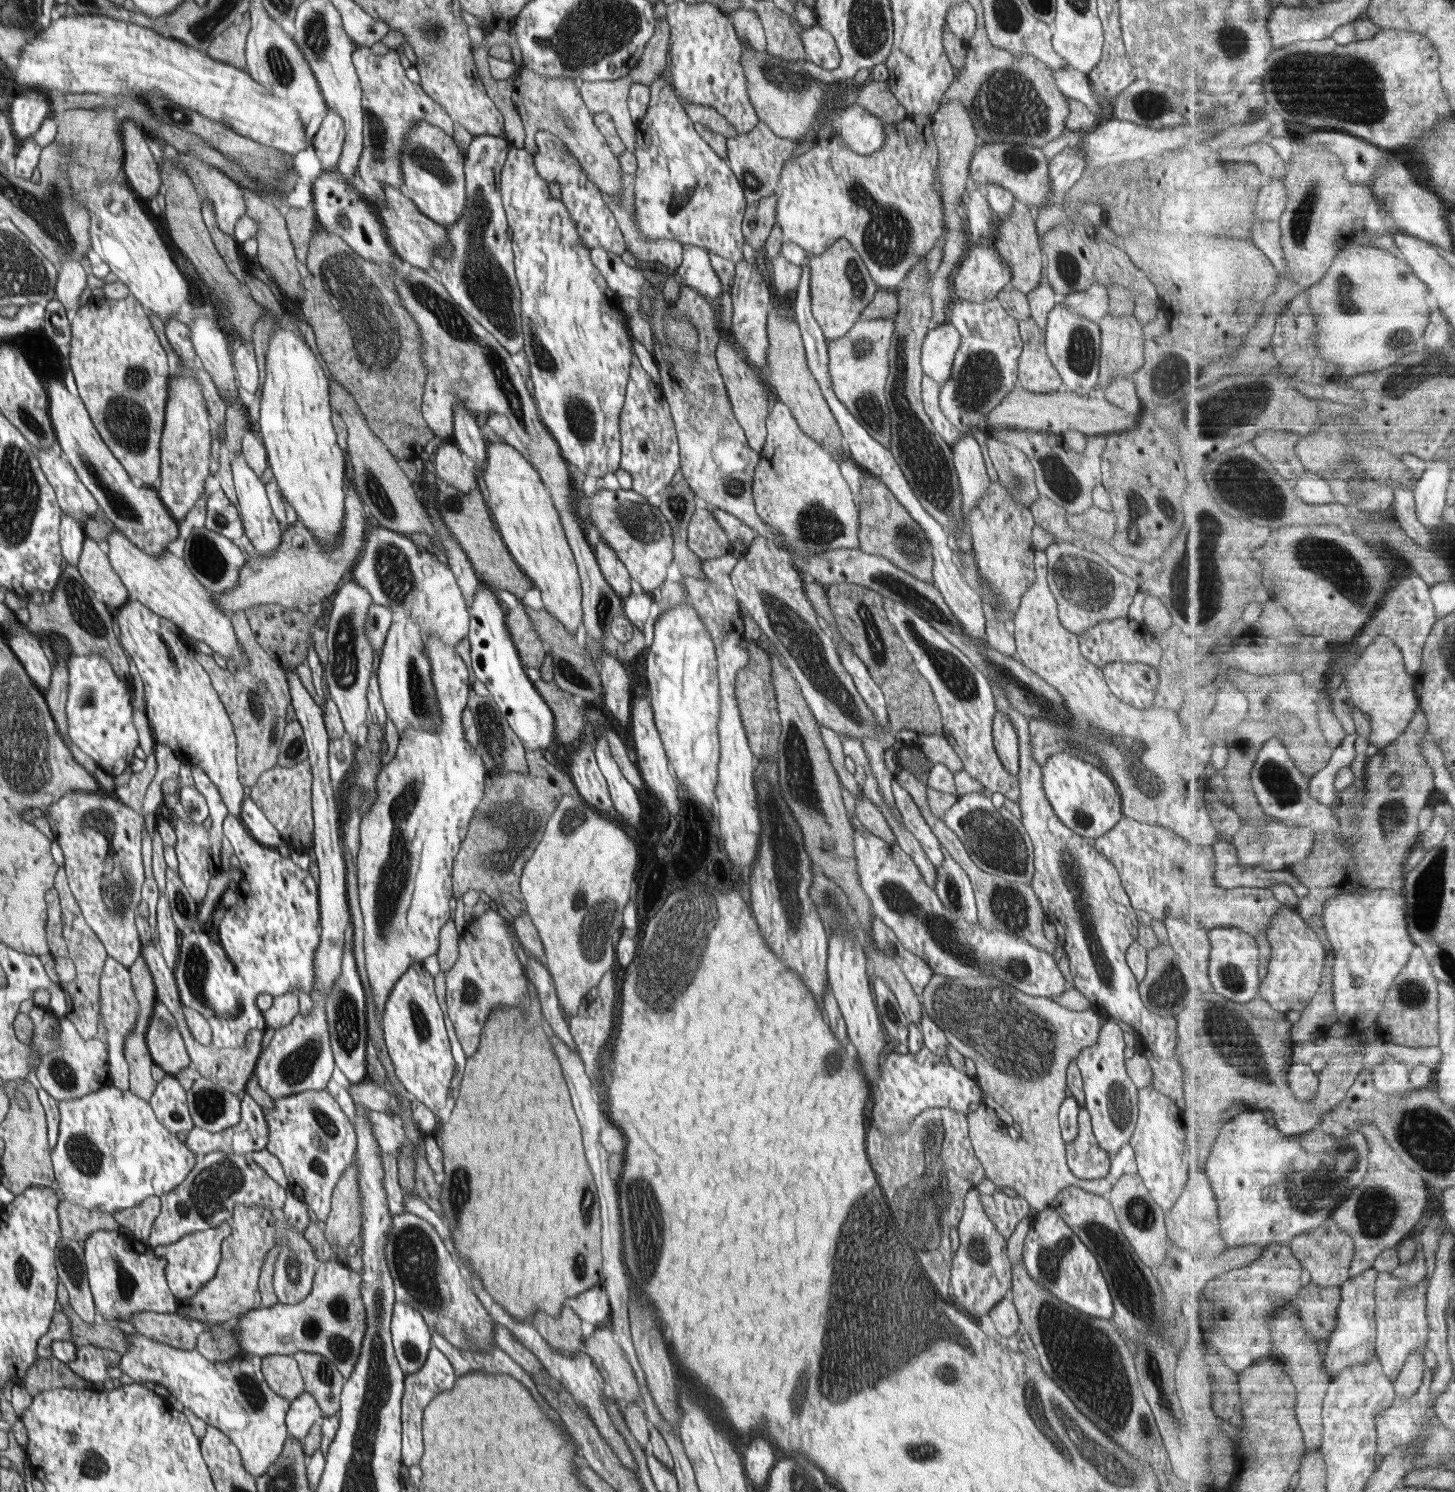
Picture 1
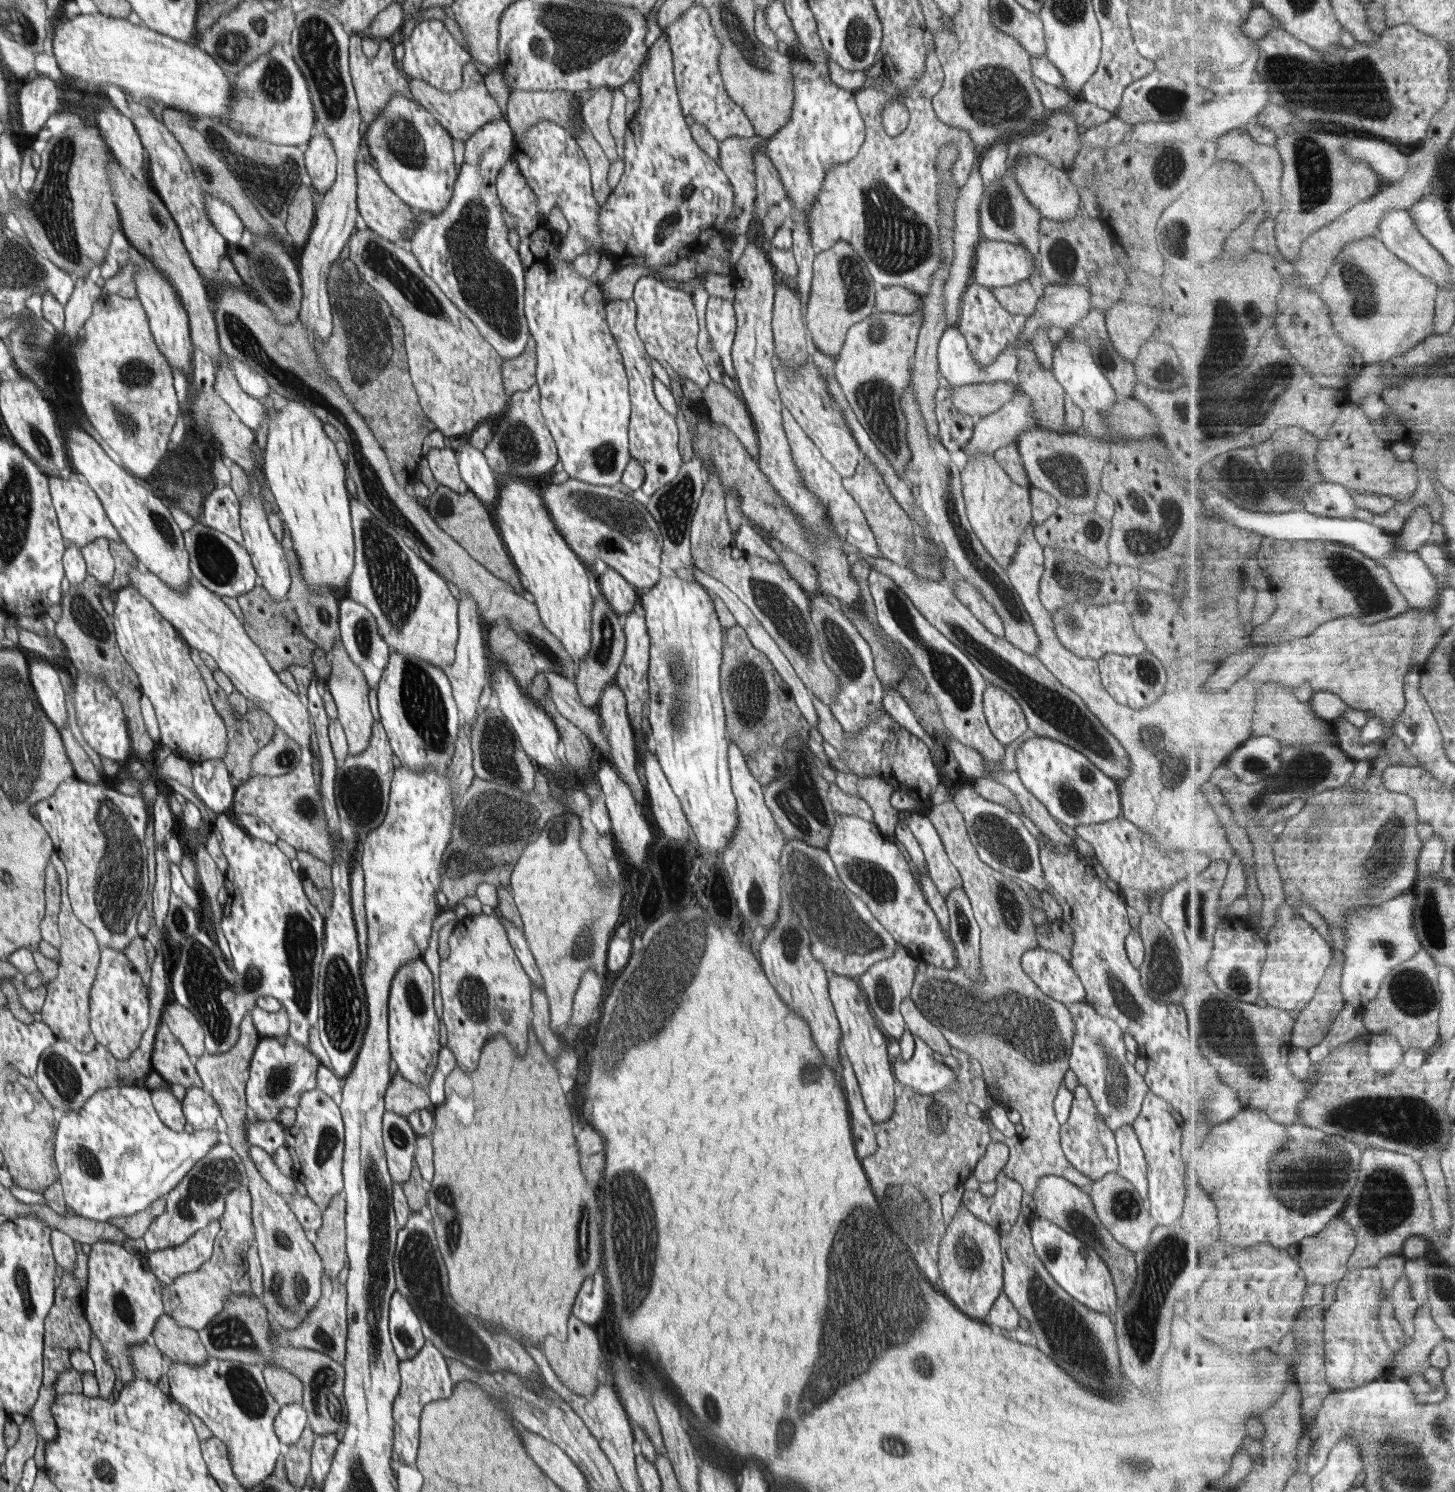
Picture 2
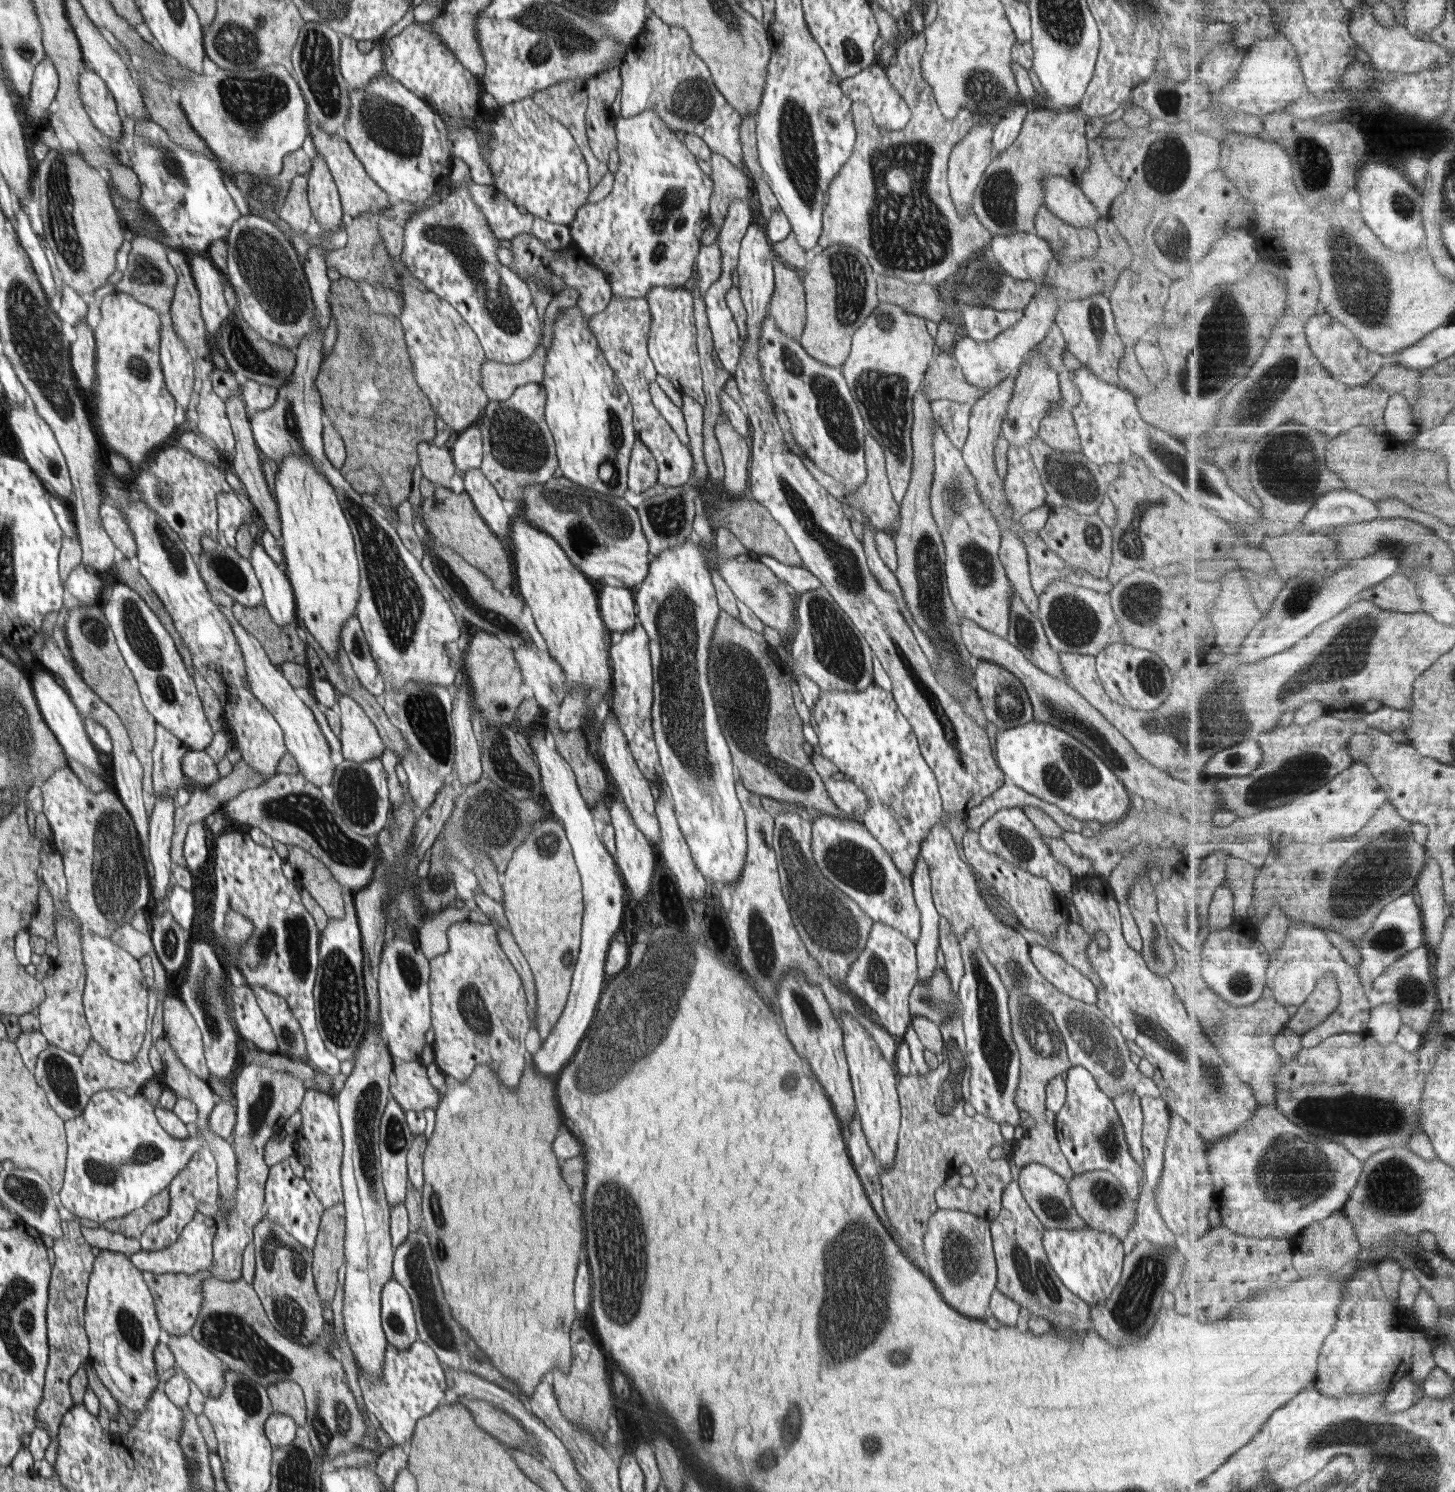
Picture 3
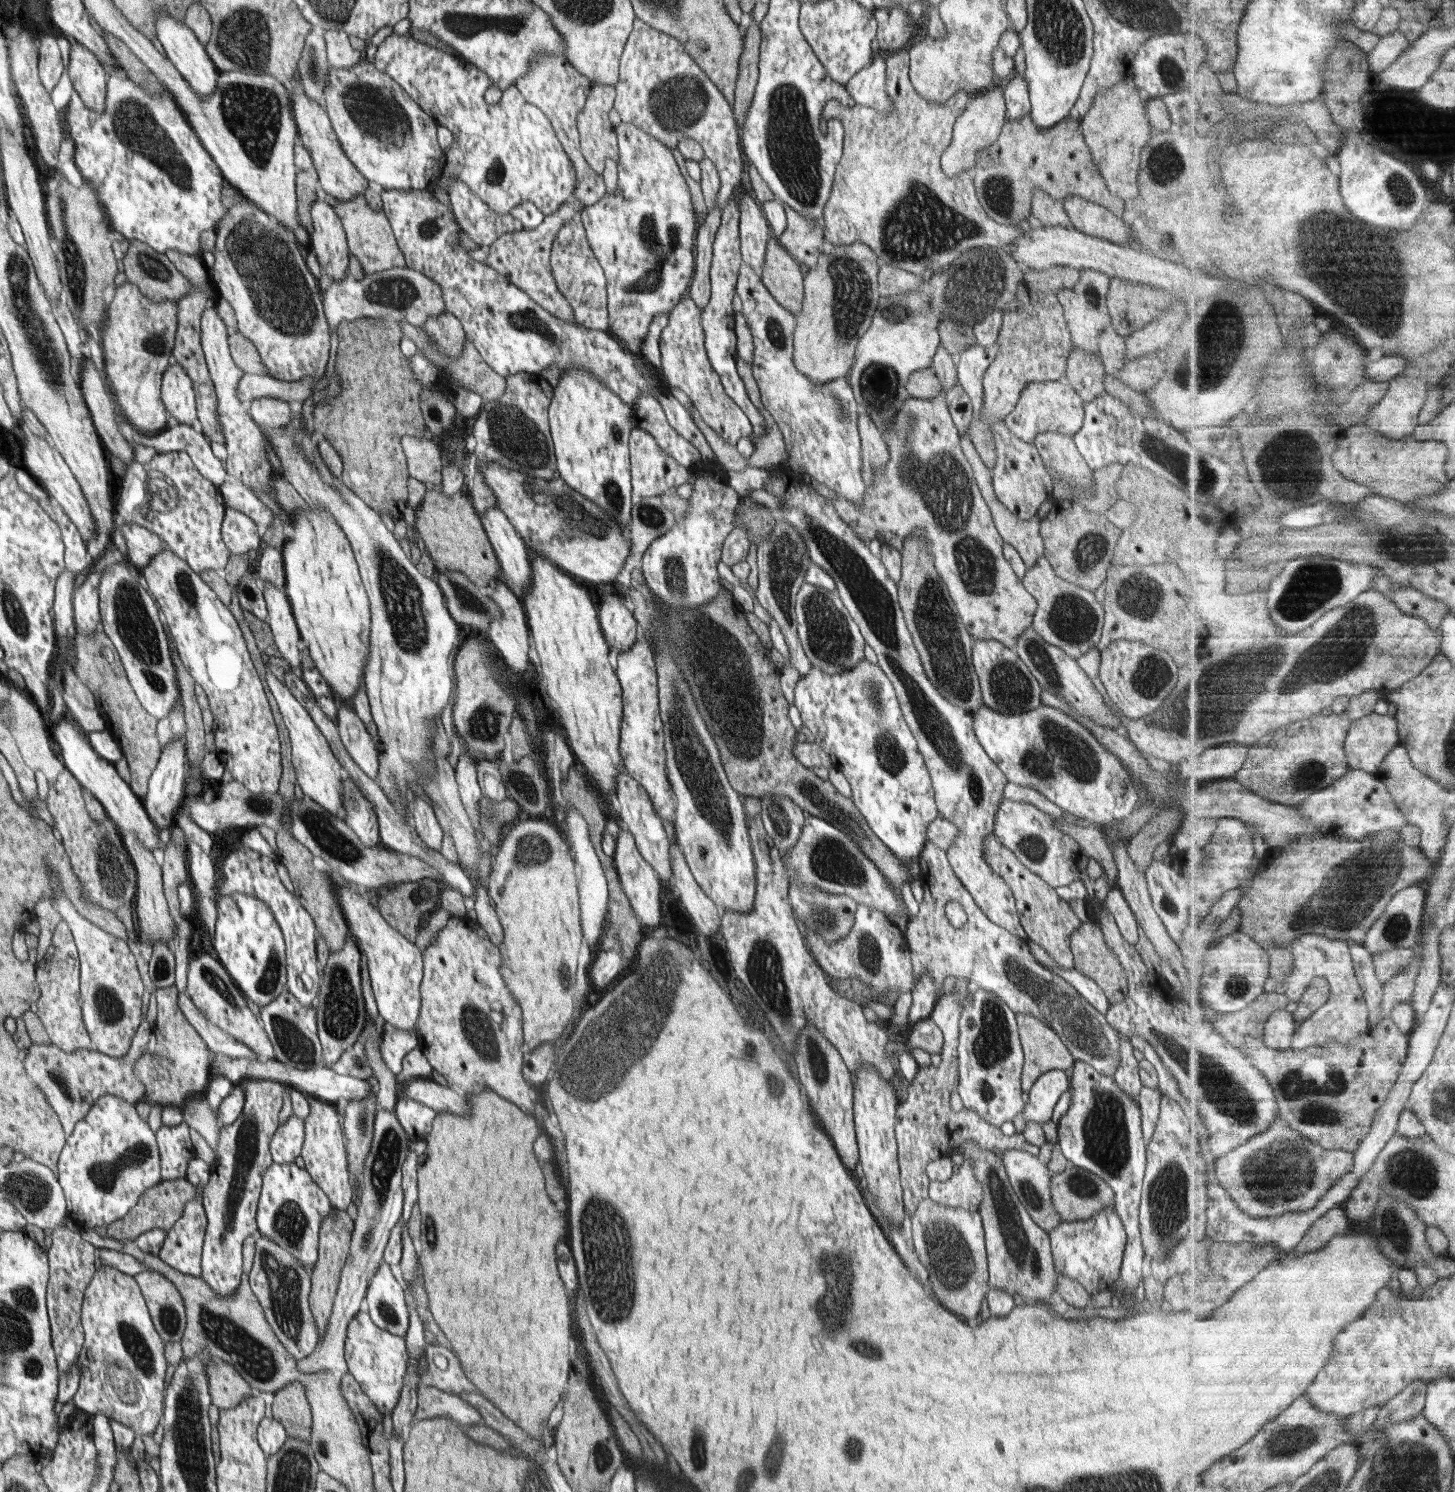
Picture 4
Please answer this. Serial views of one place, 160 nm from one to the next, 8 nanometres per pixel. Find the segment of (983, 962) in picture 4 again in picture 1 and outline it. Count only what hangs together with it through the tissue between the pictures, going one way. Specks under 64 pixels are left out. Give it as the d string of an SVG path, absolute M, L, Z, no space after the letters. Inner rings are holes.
M896 775L892 779L891 789L895 805L901 814L903 822L909 828L909 831L919 840L919 844L924 847L928 858L933 862L937 870L939 864L943 863L942 846L939 840L931 831L916 803L912 801L910 794L898 783ZM1106 1020L1099 1030L1099 1041L1082 1049L1076 1057L1085 1092L1084 1108L1090 1113L1091 1127L1098 1144L1113 1157L1133 1135L1139 1115L1139 1088L1126 1072L1123 1030Z

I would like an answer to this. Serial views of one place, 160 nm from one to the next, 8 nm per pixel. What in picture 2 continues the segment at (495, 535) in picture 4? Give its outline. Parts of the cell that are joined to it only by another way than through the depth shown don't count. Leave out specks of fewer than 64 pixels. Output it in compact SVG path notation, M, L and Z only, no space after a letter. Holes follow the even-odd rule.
M462 442L457 450L457 464L459 474L467 488L474 492L484 506L496 506L499 484L488 466L484 452Z

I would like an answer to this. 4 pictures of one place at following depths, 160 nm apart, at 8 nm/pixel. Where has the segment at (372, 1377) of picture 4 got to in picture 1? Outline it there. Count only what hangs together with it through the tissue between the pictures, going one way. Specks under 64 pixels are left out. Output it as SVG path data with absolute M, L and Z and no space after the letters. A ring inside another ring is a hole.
M431 1345L426 1362L421 1366L421 1369L405 1377L405 1391L401 1401L401 1455L402 1464L405 1469L419 1465L422 1459L425 1449L422 1434L422 1415L424 1415L424 1409L426 1409L430 1401L434 1401L434 1398L442 1391L450 1390L455 1385L456 1379L457 1376L450 1361L446 1358L446 1355L434 1345Z

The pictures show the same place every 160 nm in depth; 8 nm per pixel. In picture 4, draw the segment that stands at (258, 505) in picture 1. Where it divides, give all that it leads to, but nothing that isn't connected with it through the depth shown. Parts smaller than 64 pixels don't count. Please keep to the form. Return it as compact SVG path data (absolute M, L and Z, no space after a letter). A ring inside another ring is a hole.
M270 584L261 585L267 606L267 623L273 632L274 642L289 662L291 672L301 665L298 643L301 642L300 627L293 615L293 605L285 590L276 590Z

